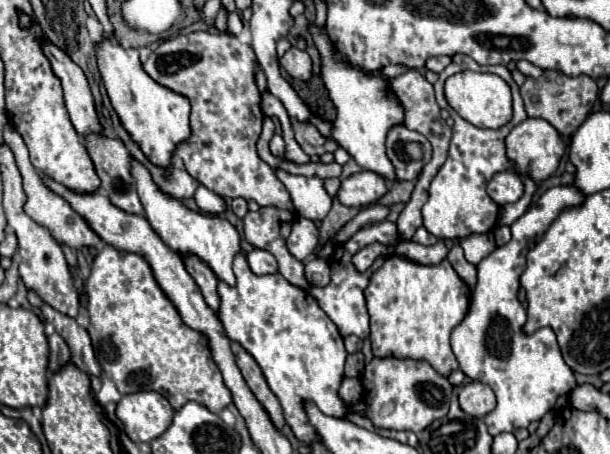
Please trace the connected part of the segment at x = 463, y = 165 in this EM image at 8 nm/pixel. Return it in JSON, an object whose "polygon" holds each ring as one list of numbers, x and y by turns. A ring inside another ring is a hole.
{"polygon":[[453,55,449,67,445,67,445,71,439,73,439,81,435,83,435,97,437,97,439,107,449,111,455,125,453,125,449,157,447,157,445,165,439,169,439,173,435,175,435,179,431,181,429,201,423,205,423,227,439,239,457,239,457,237,467,237,473,233,489,233,497,225,499,205,487,195,485,185,495,173,507,171,513,167,513,163,505,155,505,137,515,125,519,125,521,121,527,119,527,113,523,109,523,99,519,95,519,87,513,81,513,77,505,65,479,65,469,55],[465,69,481,71,481,73,497,73,501,79,505,79,509,83,511,93,513,93,515,111,513,111,513,119,509,123,505,123,501,129,479,129,479,127,471,125,469,121,465,121,463,117,459,117,449,107,449,103,443,95,443,83,447,77,451,77,459,71,465,71]]}

